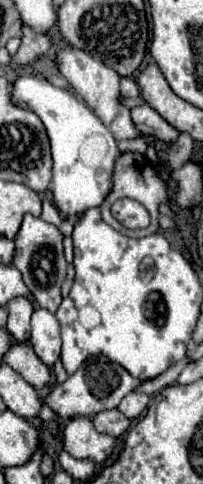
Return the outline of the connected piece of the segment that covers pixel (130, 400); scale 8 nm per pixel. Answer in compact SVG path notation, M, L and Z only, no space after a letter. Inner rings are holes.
M130 393L120 401L118 411L124 413L128 419L136 419L146 409L146 405L148 405L146 393Z

